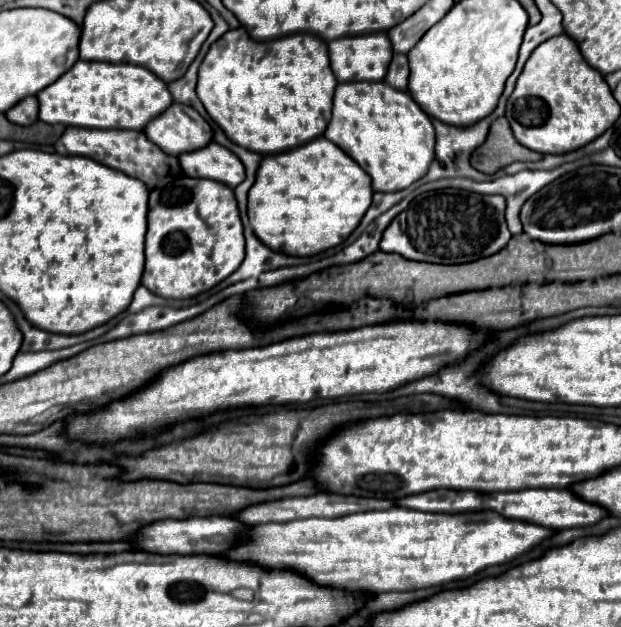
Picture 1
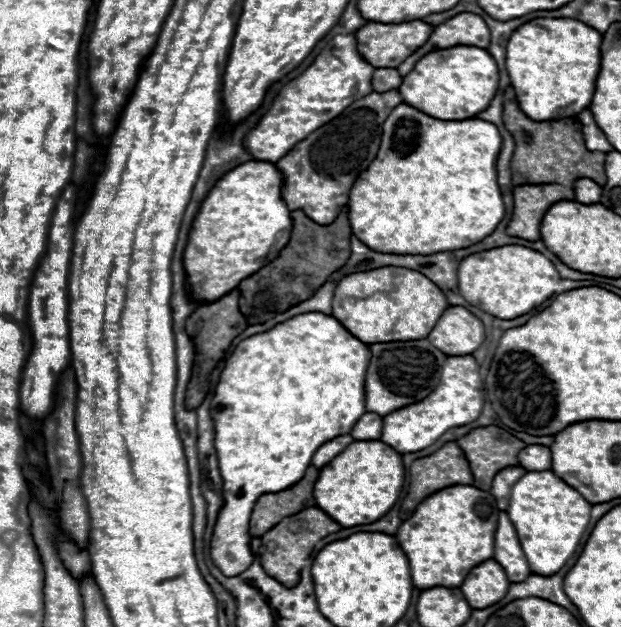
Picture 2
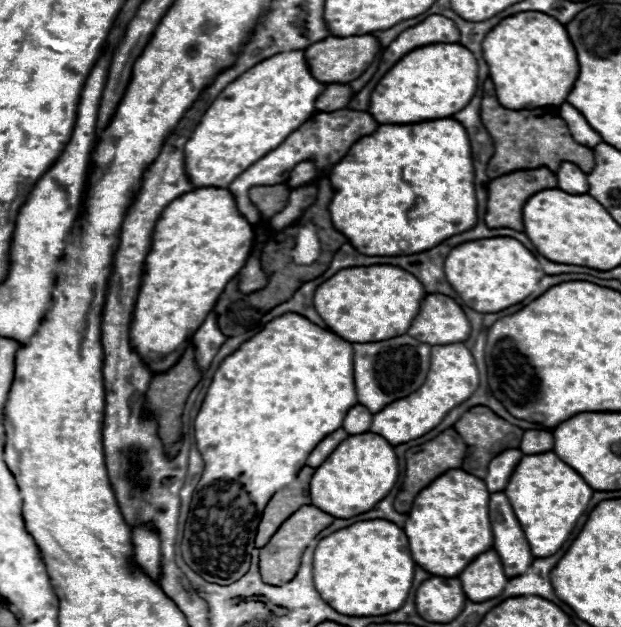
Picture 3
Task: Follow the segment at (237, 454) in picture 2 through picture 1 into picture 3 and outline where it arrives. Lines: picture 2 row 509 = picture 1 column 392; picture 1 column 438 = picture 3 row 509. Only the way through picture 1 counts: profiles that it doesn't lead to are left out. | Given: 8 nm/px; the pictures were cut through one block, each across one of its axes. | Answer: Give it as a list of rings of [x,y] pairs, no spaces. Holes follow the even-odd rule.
[[[282,314],[278,318],[272,318],[262,332],[258,332],[256,336],[252,336],[250,340],[246,340],[244,344],[240,344],[240,348],[236,352],[232,352],[230,356],[226,356],[220,364],[220,368],[216,370],[212,384],[206,392],[206,398],[202,402],[202,408],[194,420],[194,438],[196,438],[196,446],[204,458],[204,472],[202,478],[196,486],[196,492],[192,496],[192,504],[190,504],[190,514],[184,526],[184,538],[182,538],[182,558],[184,562],[196,572],[200,574],[206,582],[212,584],[220,584],[220,586],[228,586],[236,580],[240,580],[248,568],[250,568],[250,552],[254,550],[254,538],[256,538],[256,530],[258,530],[258,522],[260,522],[260,514],[264,512],[264,506],[268,504],[268,498],[272,498],[272,494],[276,490],[280,490],[280,486],[288,486],[290,482],[294,482],[294,478],[298,476],[300,468],[306,466],[306,458],[308,454],[316,448],[316,444],[326,438],[330,432],[342,428],[342,420],[344,414],[350,410],[350,406],[358,404],[356,402],[356,388],[354,388],[354,378],[352,378],[352,344],[342,340],[340,336],[336,336],[330,330],[322,330],[320,326],[312,324],[308,318],[302,318],[300,314]]]

